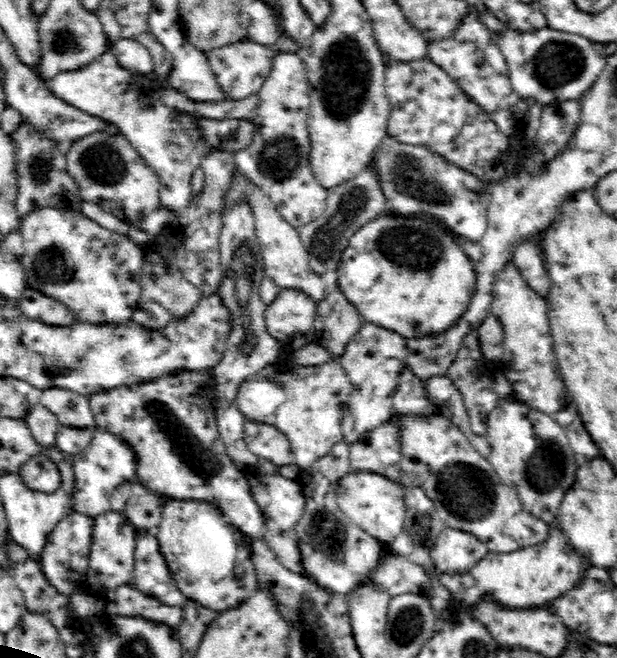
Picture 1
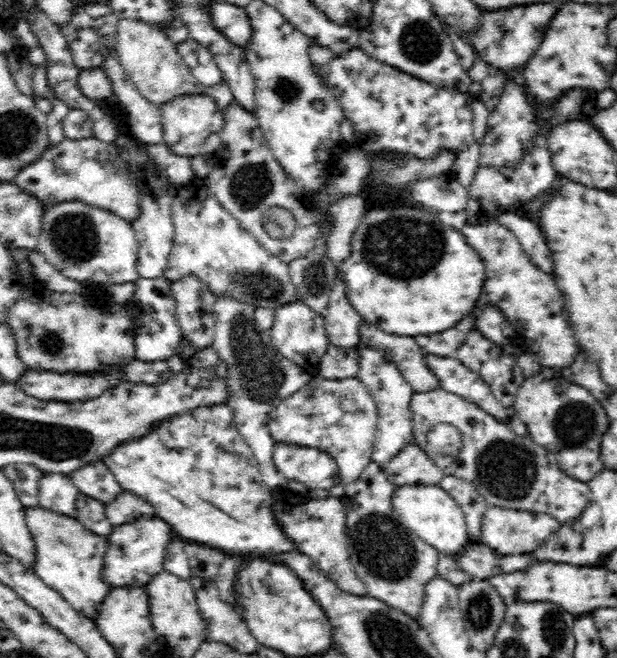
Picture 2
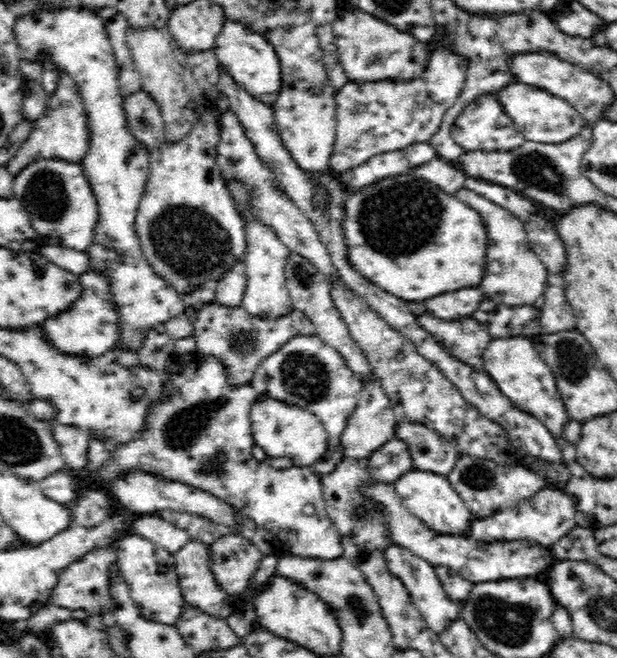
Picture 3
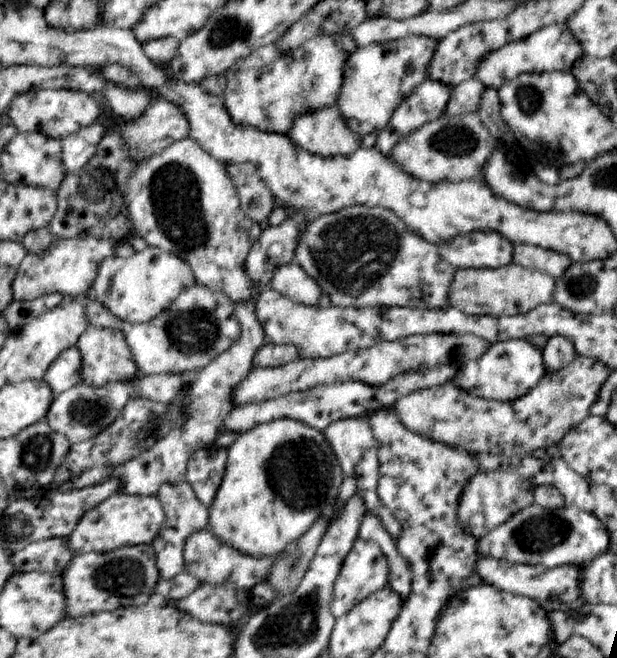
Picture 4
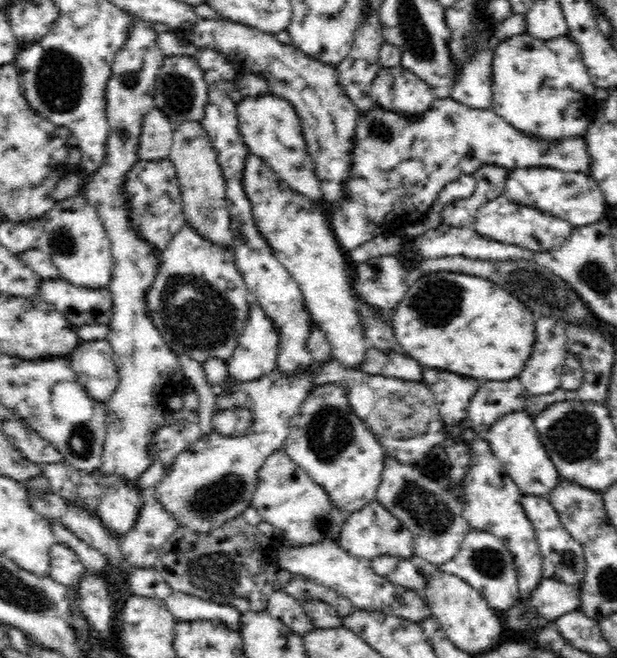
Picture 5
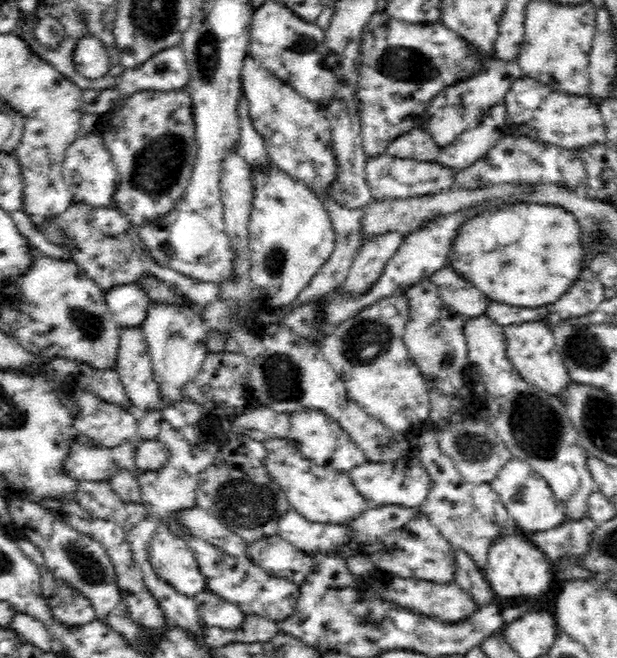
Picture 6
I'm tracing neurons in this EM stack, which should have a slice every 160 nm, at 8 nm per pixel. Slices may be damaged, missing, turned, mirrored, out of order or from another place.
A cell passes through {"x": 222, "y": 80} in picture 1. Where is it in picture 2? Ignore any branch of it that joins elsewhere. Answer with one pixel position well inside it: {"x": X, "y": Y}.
{"x": 187, "y": 120}

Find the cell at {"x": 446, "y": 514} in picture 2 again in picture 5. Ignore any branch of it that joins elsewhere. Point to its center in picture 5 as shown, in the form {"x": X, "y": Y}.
{"x": 474, "y": 627}

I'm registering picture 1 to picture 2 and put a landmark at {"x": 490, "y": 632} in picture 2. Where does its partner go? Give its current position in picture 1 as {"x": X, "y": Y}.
{"x": 410, "y": 647}

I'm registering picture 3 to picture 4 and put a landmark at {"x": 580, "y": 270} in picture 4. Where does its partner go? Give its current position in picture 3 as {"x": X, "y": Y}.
{"x": 122, "y": 27}

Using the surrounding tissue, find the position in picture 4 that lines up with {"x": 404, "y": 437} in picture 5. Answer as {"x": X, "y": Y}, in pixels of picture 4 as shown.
{"x": 177, "y": 408}

